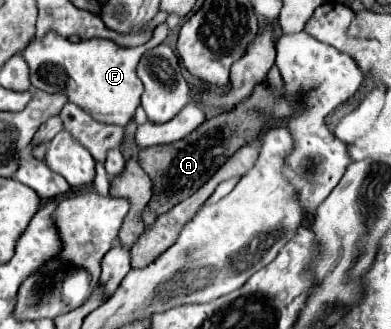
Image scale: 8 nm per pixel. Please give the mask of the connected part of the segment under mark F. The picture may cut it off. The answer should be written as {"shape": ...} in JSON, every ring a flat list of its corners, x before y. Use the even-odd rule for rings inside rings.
{"shape":[[164,22,156,27,148,44,138,48,122,48,104,38,90,38,72,44,70,40,48,32,44,38,32,38,22,56,30,66,30,80,34,88,68,96,72,104,102,124,126,126,134,118,136,108,140,106,140,96,144,92,144,86,136,76,136,64,146,50,162,43,167,35,168,27]]}

